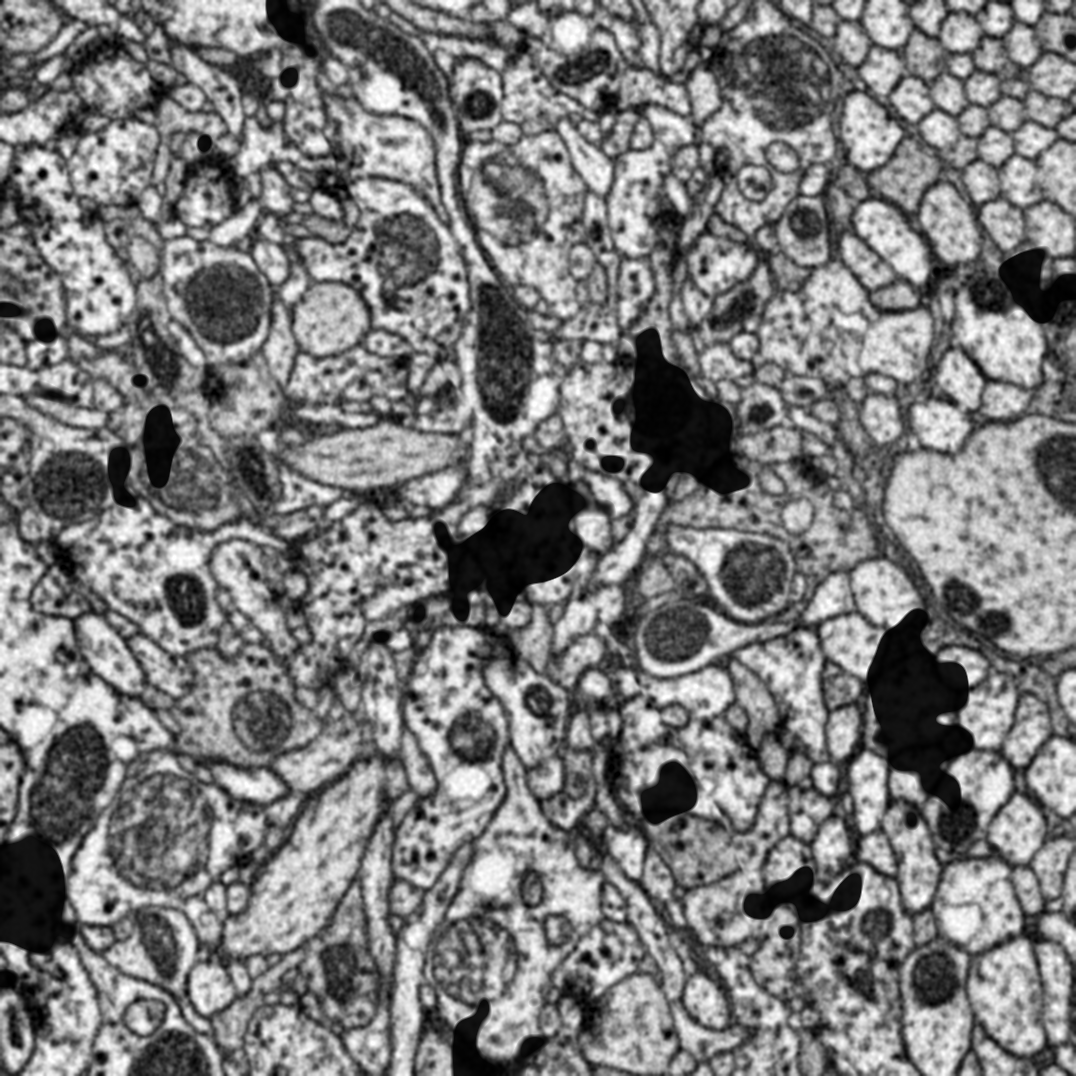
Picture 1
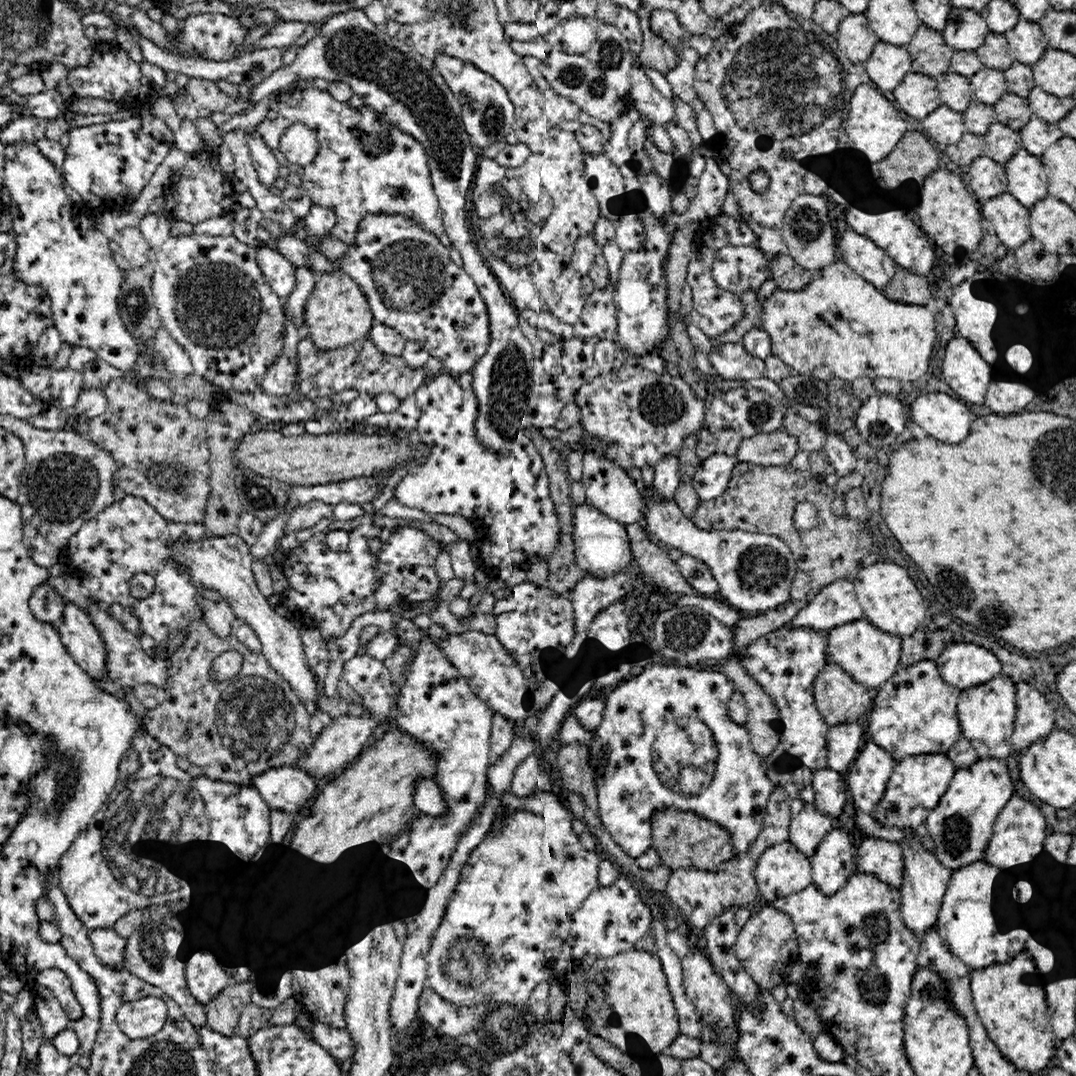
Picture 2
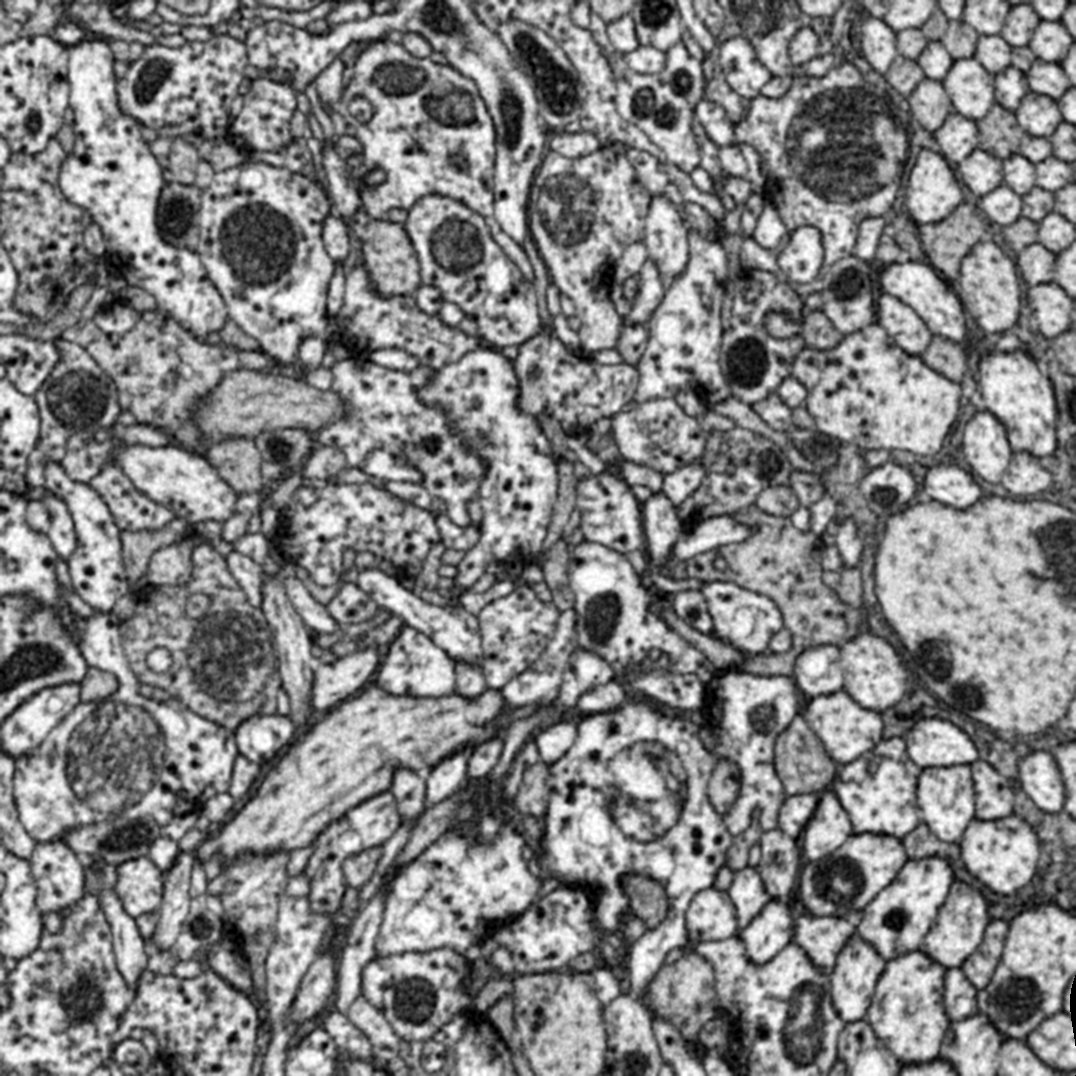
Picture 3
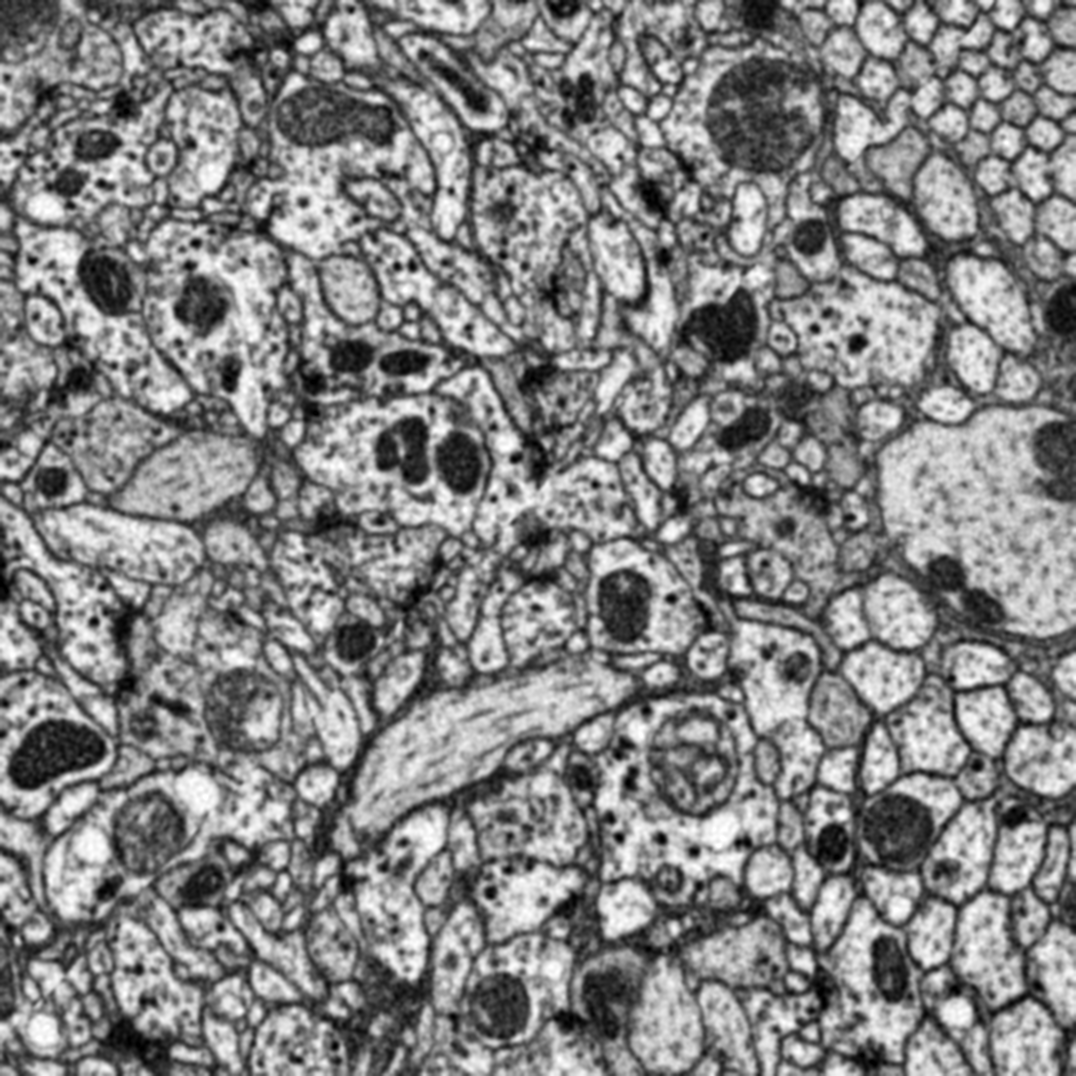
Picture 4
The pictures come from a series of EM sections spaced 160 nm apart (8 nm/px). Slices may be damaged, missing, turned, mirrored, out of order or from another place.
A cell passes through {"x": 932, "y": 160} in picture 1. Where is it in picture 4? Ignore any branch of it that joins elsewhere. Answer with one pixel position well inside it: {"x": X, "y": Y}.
{"x": 895, "y": 165}

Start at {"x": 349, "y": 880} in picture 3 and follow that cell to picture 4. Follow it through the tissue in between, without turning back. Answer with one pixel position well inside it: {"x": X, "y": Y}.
{"x": 431, "y": 886}

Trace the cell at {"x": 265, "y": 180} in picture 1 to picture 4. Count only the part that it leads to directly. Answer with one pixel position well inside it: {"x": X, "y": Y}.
{"x": 216, "y": 41}

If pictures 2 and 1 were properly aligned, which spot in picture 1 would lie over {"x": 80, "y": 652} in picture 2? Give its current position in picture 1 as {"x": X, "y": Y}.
{"x": 87, "y": 652}

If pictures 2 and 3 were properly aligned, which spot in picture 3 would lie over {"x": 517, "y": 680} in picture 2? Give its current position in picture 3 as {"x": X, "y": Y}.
{"x": 496, "y": 663}

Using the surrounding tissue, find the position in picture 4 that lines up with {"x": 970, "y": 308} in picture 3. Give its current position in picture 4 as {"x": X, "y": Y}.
{"x": 936, "y": 232}

